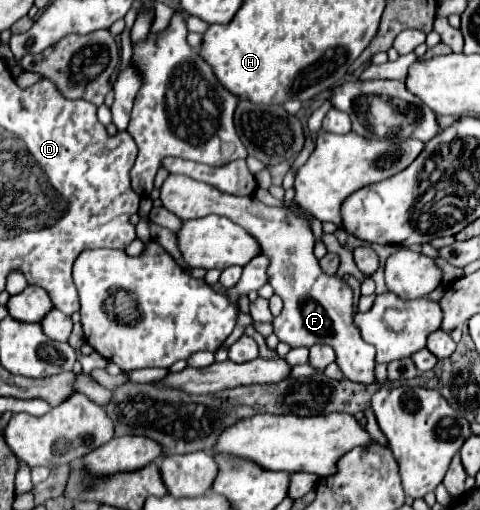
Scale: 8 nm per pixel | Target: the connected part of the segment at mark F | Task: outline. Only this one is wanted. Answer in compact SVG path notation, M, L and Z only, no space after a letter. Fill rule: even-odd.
M168 175L160 189L160 201L170 213L184 221L216 213L244 227L252 237L256 237L256 241L260 241L262 253L270 257L268 283L284 301L282 313L272 323L278 339L290 347L312 347L314 343L330 345L336 351L338 365L346 379L356 383L376 381L376 349L374 345L360 339L360 333L352 323L352 289L342 283L340 277L322 273L318 259L312 253L314 235L310 221L314 221L314 217L308 211L300 209L296 201L284 201L284 205L278 207L266 207L256 197L226 195L208 183L200 183L184 175ZM292 207L298 207L300 213L292 211Z

